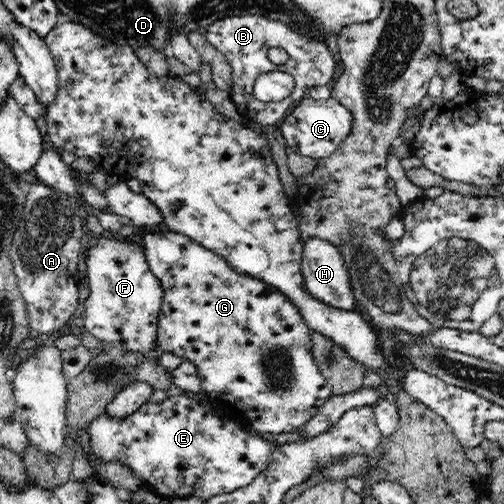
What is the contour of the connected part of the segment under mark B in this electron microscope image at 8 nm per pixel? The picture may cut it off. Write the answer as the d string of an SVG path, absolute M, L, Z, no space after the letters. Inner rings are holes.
M264 15L224 17L216 23L200 28L198 32L228 59L232 67L232 86L228 96L247 121L253 120L263 126L276 124L276 122L280 124L282 119L305 97L309 88L328 84L334 78L336 62L328 51L326 43L322 40L310 40L307 36L294 31L286 23L268 19ZM274 46L287 50L290 57L285 64L276 65L268 59L268 49ZM274 70L287 72L293 76L295 85L292 94L277 103L262 103L252 94L253 84L259 74Z

